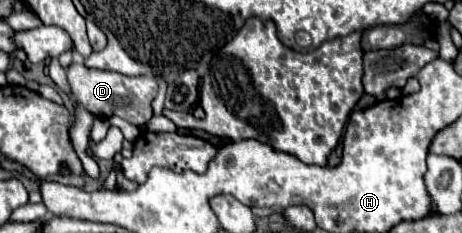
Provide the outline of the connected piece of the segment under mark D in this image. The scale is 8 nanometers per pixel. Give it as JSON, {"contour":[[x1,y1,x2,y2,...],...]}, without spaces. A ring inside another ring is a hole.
{"contour":[[71,63,67,67,67,81,73,97,93,115,111,117,119,115,133,125,143,125,151,119,151,101,157,95,155,77,127,77,115,71,101,71,85,67,83,63]]}

